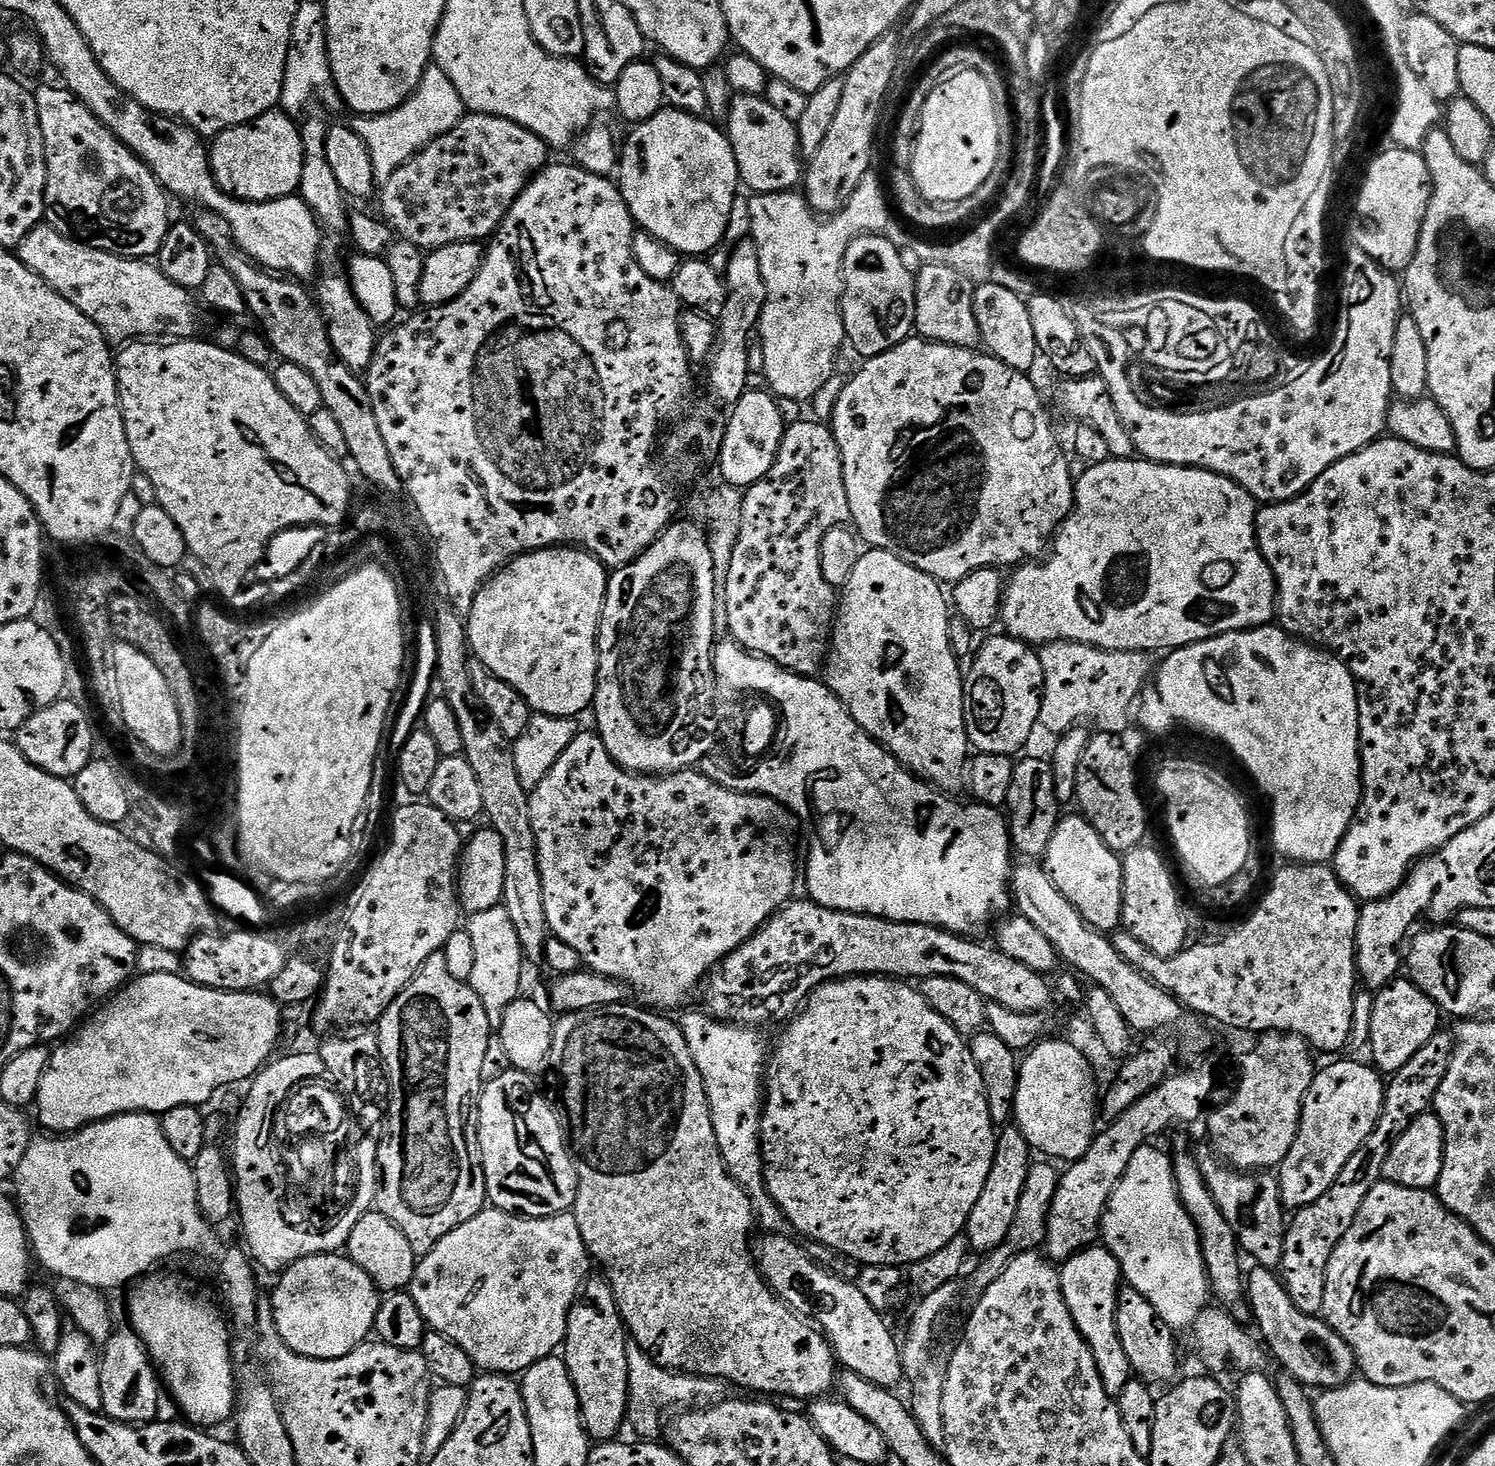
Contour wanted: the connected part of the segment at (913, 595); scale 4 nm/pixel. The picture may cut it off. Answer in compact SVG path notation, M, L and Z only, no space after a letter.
M868 550L838 596L836 619L823 679L832 694L902 767L940 790L961 787L970 763L964 721L964 676L948 637L950 604L940 581L910 566L892 552Z

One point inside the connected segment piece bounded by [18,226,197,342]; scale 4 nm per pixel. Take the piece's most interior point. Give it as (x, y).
(127, 298)

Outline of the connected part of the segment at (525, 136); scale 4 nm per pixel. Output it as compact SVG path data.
M468 112L449 132L429 141L415 156L398 166L388 180L383 181L379 189L379 215L397 237L421 250L441 248L447 244L487 241L495 237L496 229L525 185L537 172L544 171L550 160L548 155L550 149L547 142L538 138L538 134L526 130L526 126L518 126L518 122L510 122L510 118L494 114Z

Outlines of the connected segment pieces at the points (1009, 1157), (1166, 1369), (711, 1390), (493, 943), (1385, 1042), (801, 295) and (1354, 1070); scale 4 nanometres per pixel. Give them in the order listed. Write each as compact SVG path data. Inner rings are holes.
M1015 1126L1001 1127L996 1137L994 1162L990 1162L986 1186L982 1186L982 1194L978 1194L974 1210L970 1210L966 1235L968 1247L973 1253L989 1254L1002 1245L1017 1215L1018 1202L1021 1201L1027 1174L1030 1173L1033 1163L1034 1152L1029 1148L1022 1130Z
M1124 1286L1117 1294L1117 1328L1133 1373L1139 1379L1152 1386L1168 1386L1177 1379L1176 1371L1180 1368L1180 1356L1176 1353L1177 1333L1169 1324L1162 1322L1154 1306L1150 1306L1150 1302L1146 1302L1138 1290Z
M635 1342L629 1343L626 1350L626 1366L628 1367L628 1419L627 1427L633 1428L637 1432L637 1437L648 1438L651 1432L661 1431L662 1420L660 1424L659 1412L663 1408L676 1408L672 1410L688 1410L693 1406L703 1405L705 1402L712 1402L721 1395L721 1381L711 1380L708 1376L690 1376L683 1372L674 1372L671 1368L663 1368L661 1364L657 1364L647 1352L642 1350L642 1346L638 1346Z
M499 906L471 913L466 920L466 931L474 942L474 974L470 974L467 983L471 984L474 994L482 998L482 1006L486 1006L486 1019L490 1021L490 1026L498 1030L502 1026L506 1010L521 995L520 983L524 980L526 961L518 942L518 930L514 930L510 914Z
M1411 978L1392 980L1385 988L1375 993L1375 998L1374 1014L1370 1014L1370 1060L1381 1073L1394 1074L1402 1070L1402 1066L1406 1066L1406 1062L1410 1062L1410 1058L1414 1058L1414 1054L1418 1054L1418 1050L1422 1050L1422 1046L1426 1046L1426 1042L1430 1042L1430 1038L1434 1038L1436 1032L1441 1031L1442 1013L1440 1006L1435 1004Z
M869 174L862 178L862 182L858 182L858 190L854 190L854 194L850 194L848 201L840 207L839 210L828 215L817 214L812 211L808 201L804 199L799 191L789 190L787 192L762 192L748 196L748 205L750 206L750 226L752 231L750 238L756 243L758 250L758 266L762 270L762 282L766 286L766 302L764 309L760 315L760 323L758 325L758 346L764 355L764 375L763 379L768 380L767 387L773 396L784 400L804 400L810 402L814 398L814 394L818 394L818 390L822 390L822 386L826 386L826 382L837 371L836 355L840 352L840 347L845 347L846 337L844 335L844 323L842 322L842 309L840 308L840 290L842 287L842 277L844 275L844 259L846 258L846 250L850 246L850 242L854 242L865 234L880 234L885 231L884 227L888 224L888 200L886 188L880 185L880 180L875 174Z
M1344 1058L1333 1059L1336 1060L1333 1064L1321 1067L1310 1082L1294 1146L1290 1146L1290 1154L1286 1154L1286 1158L1279 1166L1278 1179L1285 1209L1305 1208L1310 1206L1310 1202L1318 1202L1318 1198L1322 1198L1322 1194L1326 1194L1326 1190L1334 1186L1338 1174L1342 1174L1342 1166L1350 1162L1351 1156L1358 1151L1358 1146L1362 1146L1362 1142L1366 1142L1366 1138L1374 1134L1376 1123L1384 1113L1385 1077L1371 1063L1363 1064L1360 1060L1340 1059Z

